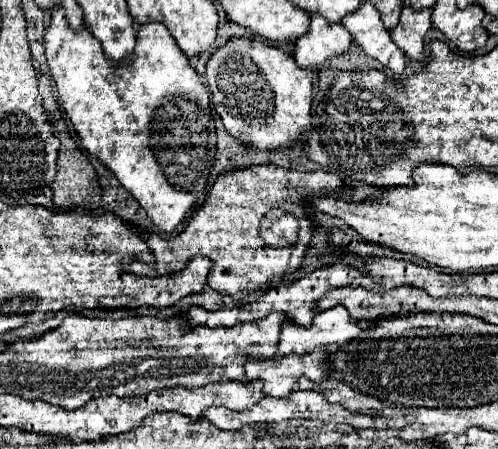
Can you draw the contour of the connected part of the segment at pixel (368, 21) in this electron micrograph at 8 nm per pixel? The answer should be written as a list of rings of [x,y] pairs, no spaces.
[[[360,3],[360,9],[344,17],[342,25],[350,31],[354,41],[366,51],[368,57],[380,61],[392,73],[400,75],[406,69],[406,55],[394,45],[388,29],[384,27],[380,13],[370,3]]]

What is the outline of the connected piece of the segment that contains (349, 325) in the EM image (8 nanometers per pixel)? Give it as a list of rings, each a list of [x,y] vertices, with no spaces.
[[[334,305],[326,311],[316,313],[312,327],[300,327],[284,323],[280,333],[280,355],[306,355],[316,347],[348,345],[358,337],[360,331],[374,325],[374,321],[352,319],[344,305]]]

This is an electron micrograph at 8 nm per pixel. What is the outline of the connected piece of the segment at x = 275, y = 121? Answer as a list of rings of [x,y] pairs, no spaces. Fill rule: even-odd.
[[[252,39],[228,41],[206,63],[206,85],[210,87],[212,105],[220,115],[226,131],[252,151],[288,151],[312,129],[310,107],[318,91],[318,73],[312,69],[300,69],[294,57],[286,55],[278,47]]]

